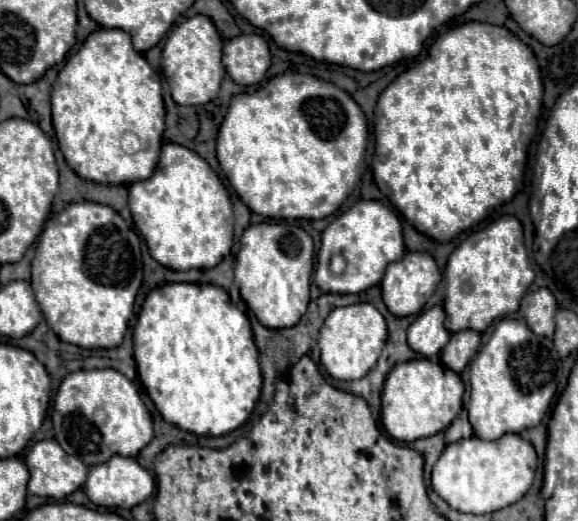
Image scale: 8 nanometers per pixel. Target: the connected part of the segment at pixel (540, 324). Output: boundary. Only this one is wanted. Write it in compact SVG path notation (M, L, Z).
M539 288L537 292L525 294L525 298L521 300L519 314L525 318L533 334L551 338L555 330L555 310L557 302L553 294L547 288Z

